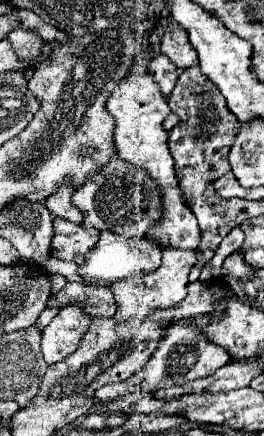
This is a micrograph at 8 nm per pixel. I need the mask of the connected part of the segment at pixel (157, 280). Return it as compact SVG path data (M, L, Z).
M166 248L162 252L162 264L156 272L144 276L144 278L132 278L132 280L120 280L112 286L114 290L114 300L116 300L116 322L126 322L130 318L140 318L146 320L154 310L164 310L180 304L184 296L188 294L188 274L192 266L196 264L196 254L194 250L178 250L178 248Z

